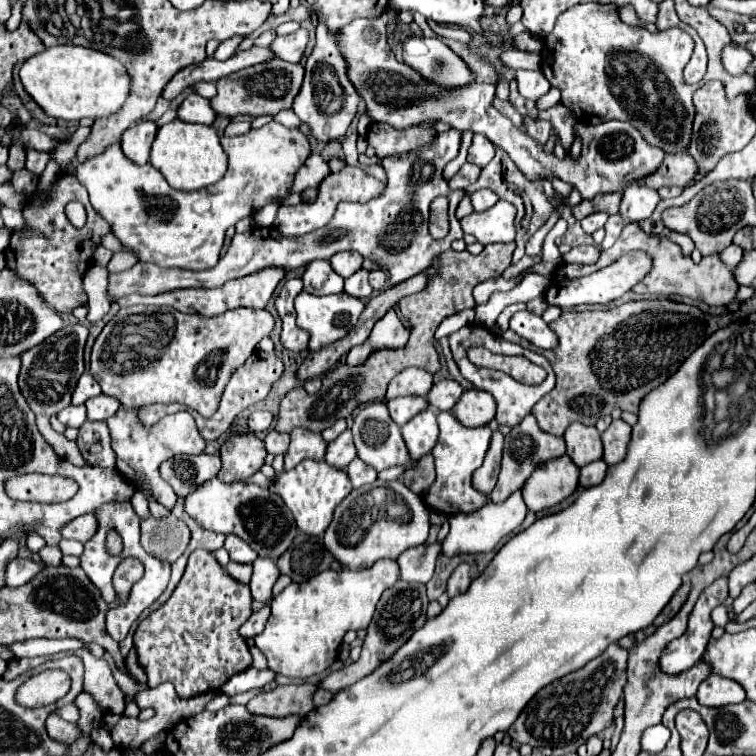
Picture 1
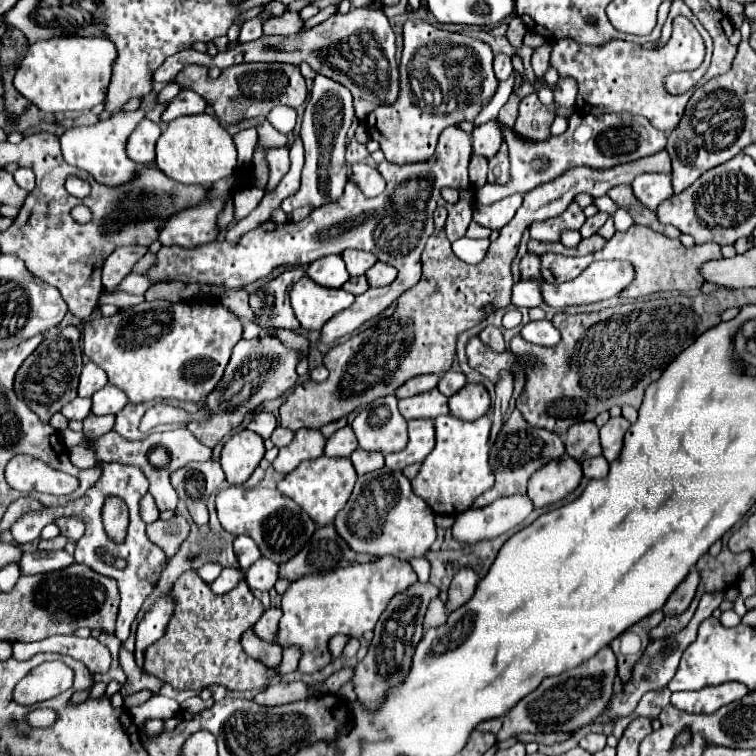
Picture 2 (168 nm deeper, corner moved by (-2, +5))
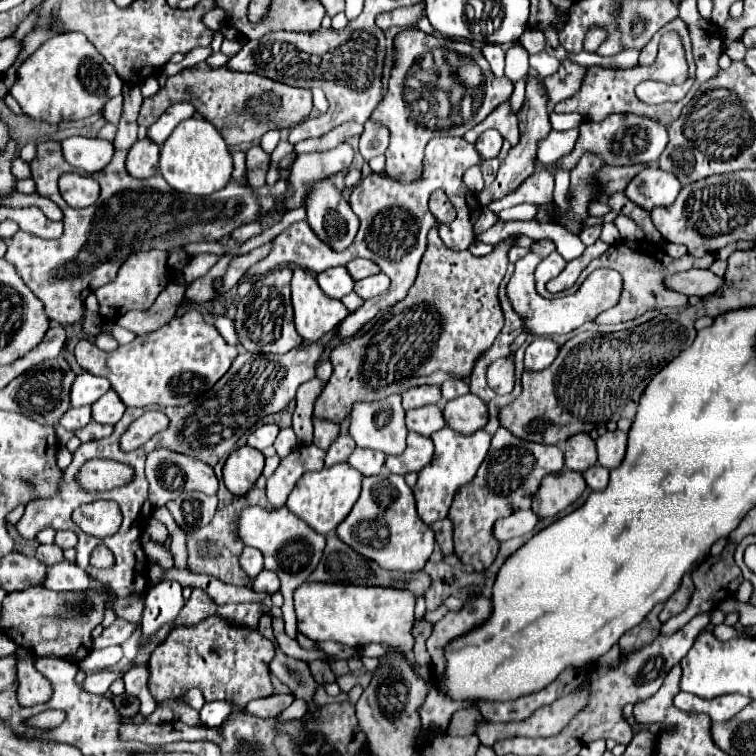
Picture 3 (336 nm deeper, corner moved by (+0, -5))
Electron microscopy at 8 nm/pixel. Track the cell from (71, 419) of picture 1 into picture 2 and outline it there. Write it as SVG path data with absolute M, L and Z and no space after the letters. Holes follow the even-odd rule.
M75 397L71 403L67 403L61 413L67 417L67 419L77 419L77 421L83 421L83 417L87 417L91 413L91 399L81 399L81 397Z

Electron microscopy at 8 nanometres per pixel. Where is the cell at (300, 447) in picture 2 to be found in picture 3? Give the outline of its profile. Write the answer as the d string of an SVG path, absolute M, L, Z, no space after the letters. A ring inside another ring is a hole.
M299 445L285 459L281 459L277 471L267 479L267 499L273 507L283 507L287 495L307 471L323 469L325 451L317 445Z

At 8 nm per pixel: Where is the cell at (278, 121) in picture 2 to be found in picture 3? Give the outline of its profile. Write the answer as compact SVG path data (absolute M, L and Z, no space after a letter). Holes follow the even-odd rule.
M267 131L267 133L261 137L261 147L263 147L267 153L271 153L271 151L277 147L279 139L281 139L281 131Z

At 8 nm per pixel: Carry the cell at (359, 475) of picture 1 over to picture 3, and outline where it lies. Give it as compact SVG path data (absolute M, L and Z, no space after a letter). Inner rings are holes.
M355 449L347 461L351 467L355 467L361 475L369 477L369 475L379 475L385 463L385 455L381 451L373 451L373 449Z

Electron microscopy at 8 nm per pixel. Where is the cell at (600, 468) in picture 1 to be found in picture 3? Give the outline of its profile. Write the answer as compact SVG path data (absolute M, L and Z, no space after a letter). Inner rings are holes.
M593 465L589 471L583 473L587 485L593 489L593 491L599 491L599 489L605 489L607 483L609 483L609 469L605 467L599 467L599 465Z

